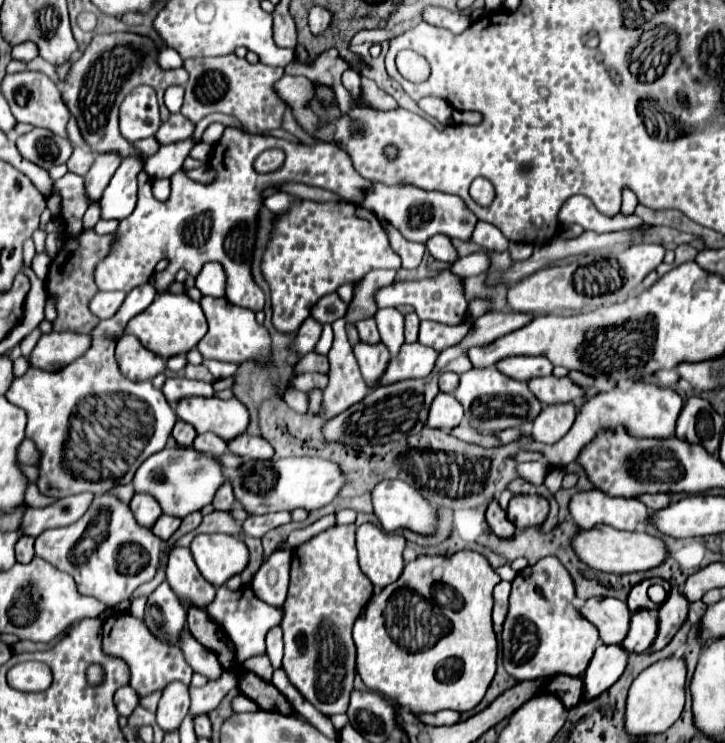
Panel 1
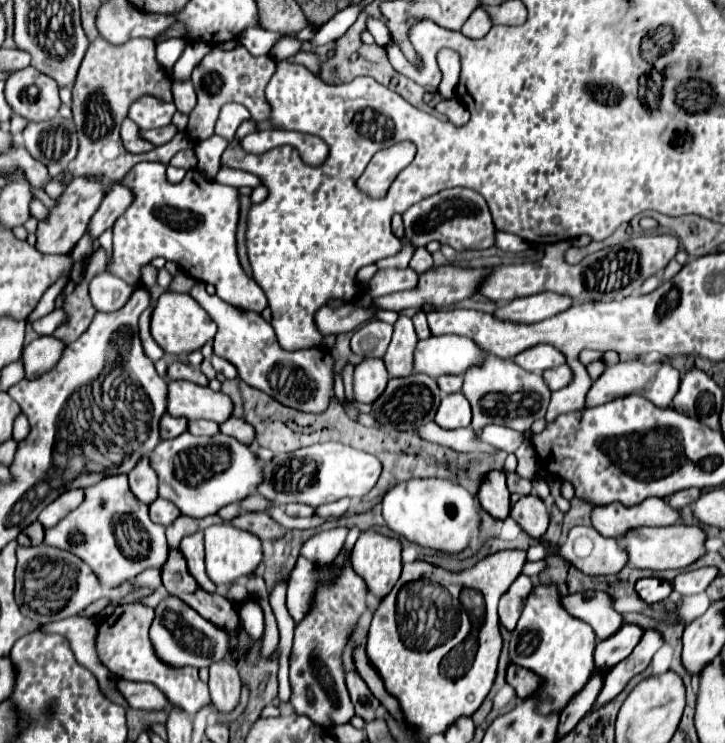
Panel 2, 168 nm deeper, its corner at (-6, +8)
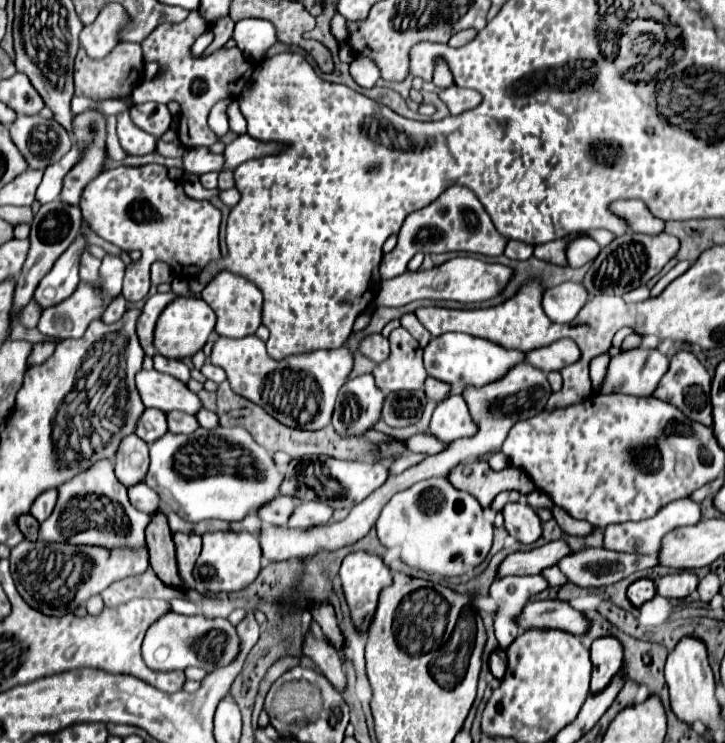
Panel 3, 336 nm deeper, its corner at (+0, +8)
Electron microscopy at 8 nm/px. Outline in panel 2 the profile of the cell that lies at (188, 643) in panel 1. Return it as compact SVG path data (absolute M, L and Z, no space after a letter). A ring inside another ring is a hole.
M221 661L219 665L209 667L209 693L211 703L217 713L231 713L239 705L243 683L239 683L237 667Z

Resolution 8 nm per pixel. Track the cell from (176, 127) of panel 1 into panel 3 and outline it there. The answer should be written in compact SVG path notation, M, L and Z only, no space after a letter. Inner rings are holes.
M129 113L117 115L117 135L119 135L121 147L129 155L147 155L147 153L153 153L157 147L157 137L135 127L133 121L129 119Z

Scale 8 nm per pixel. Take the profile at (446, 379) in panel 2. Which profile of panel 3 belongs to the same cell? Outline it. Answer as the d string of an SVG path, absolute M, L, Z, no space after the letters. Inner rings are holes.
M433 377L425 379L425 393L429 401L441 401L449 395L449 391L451 391L451 385L445 385L445 381L437 381Z

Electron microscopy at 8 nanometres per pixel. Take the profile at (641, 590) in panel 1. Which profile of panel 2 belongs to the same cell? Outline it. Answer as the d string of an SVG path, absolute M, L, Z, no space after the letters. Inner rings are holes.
M639 579L637 593L645 603L659 603L671 593L671 585L661 579Z

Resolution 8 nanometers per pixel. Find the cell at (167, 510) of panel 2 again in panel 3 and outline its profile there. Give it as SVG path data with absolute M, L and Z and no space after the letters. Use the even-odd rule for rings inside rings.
M139 483L135 487L129 489L129 499L131 503L147 513L147 515L153 515L153 513L159 513L159 507L161 507L161 501L157 497L157 493L153 493L153 489L149 489L145 483Z

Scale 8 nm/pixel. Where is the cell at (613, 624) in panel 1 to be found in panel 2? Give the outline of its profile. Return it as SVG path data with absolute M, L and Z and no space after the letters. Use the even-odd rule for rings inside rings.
M585 591L585 593L565 595L561 599L561 605L571 617L591 625L599 641L611 637L611 633L615 633L615 629L623 625L621 615L611 607L611 597L603 591Z

